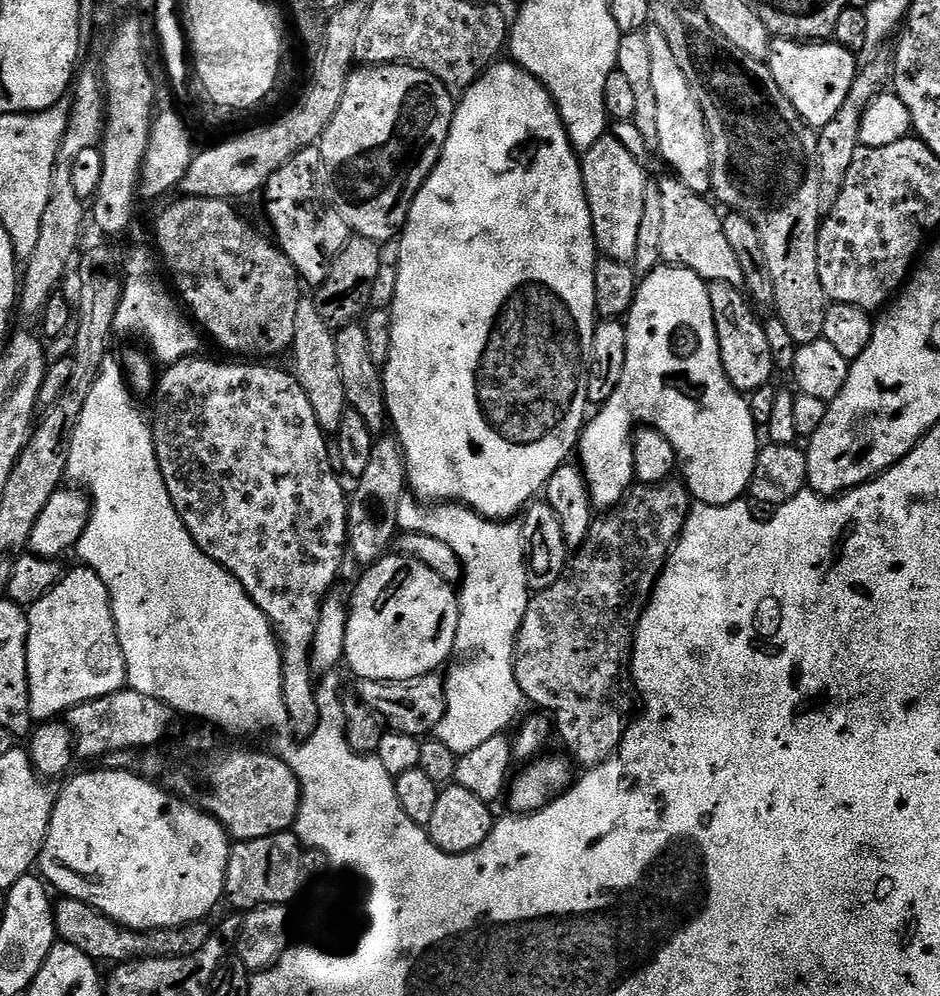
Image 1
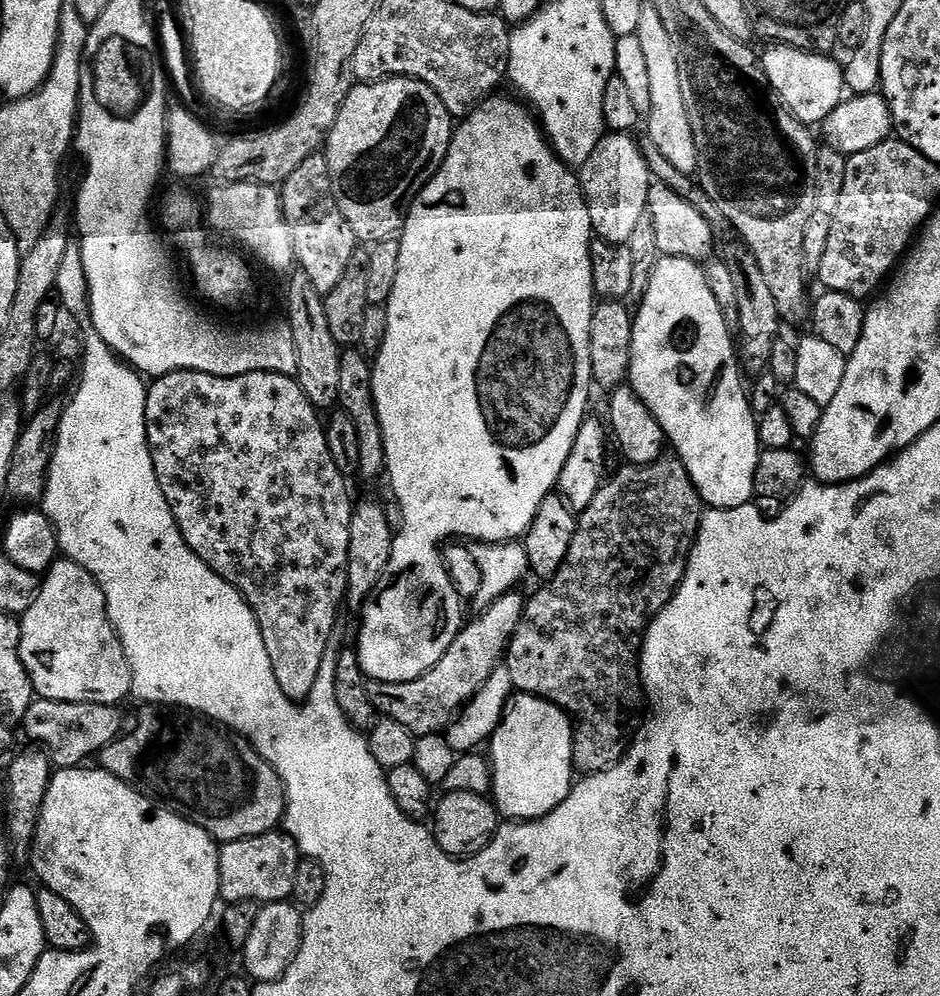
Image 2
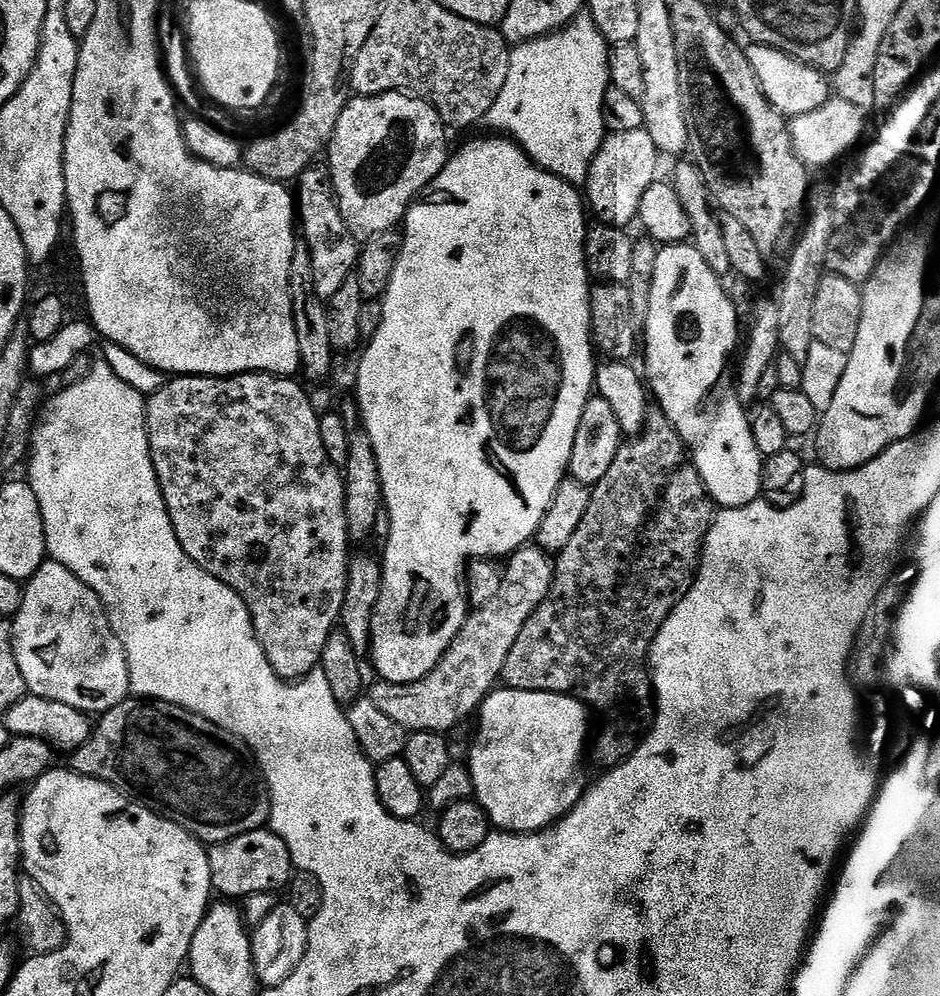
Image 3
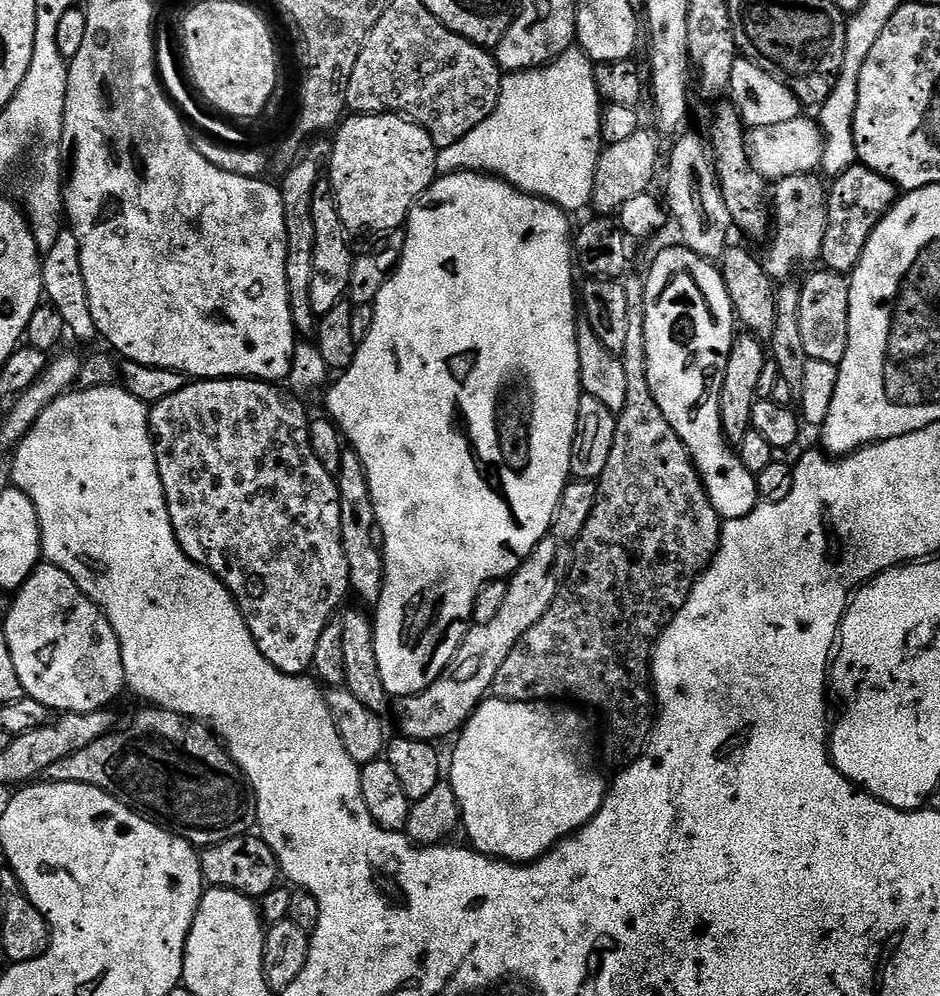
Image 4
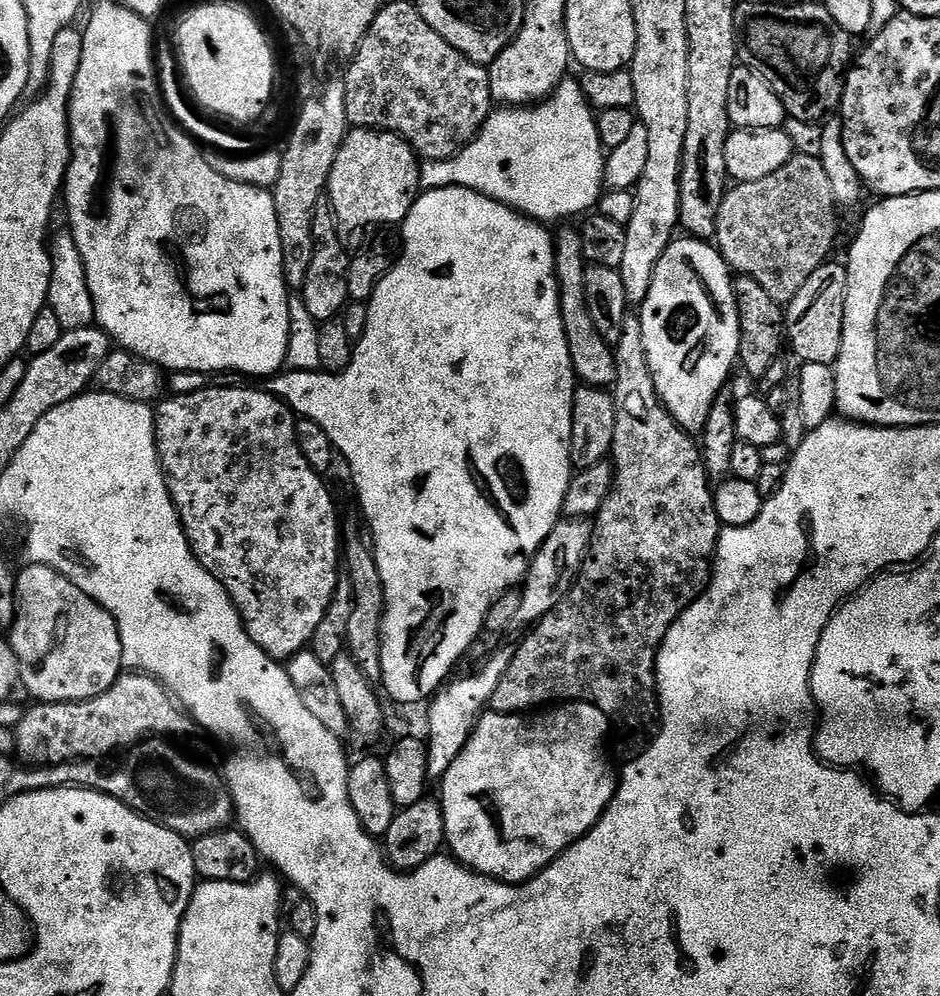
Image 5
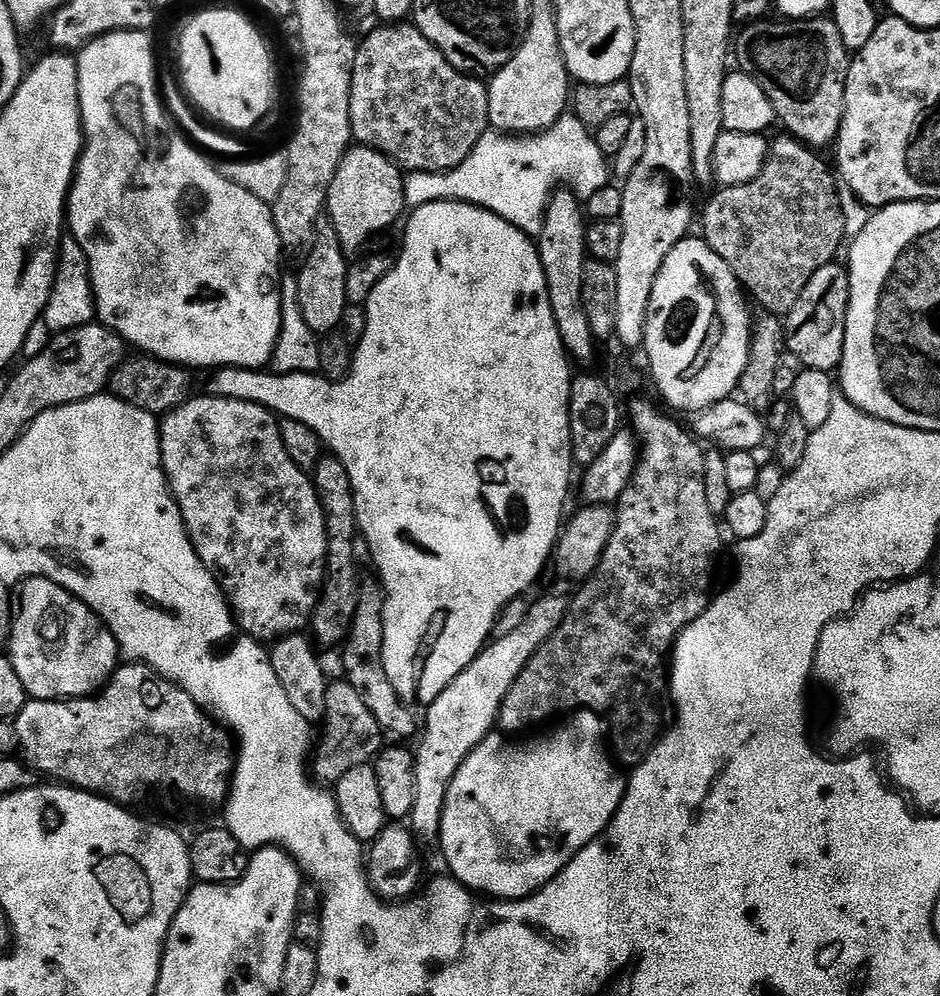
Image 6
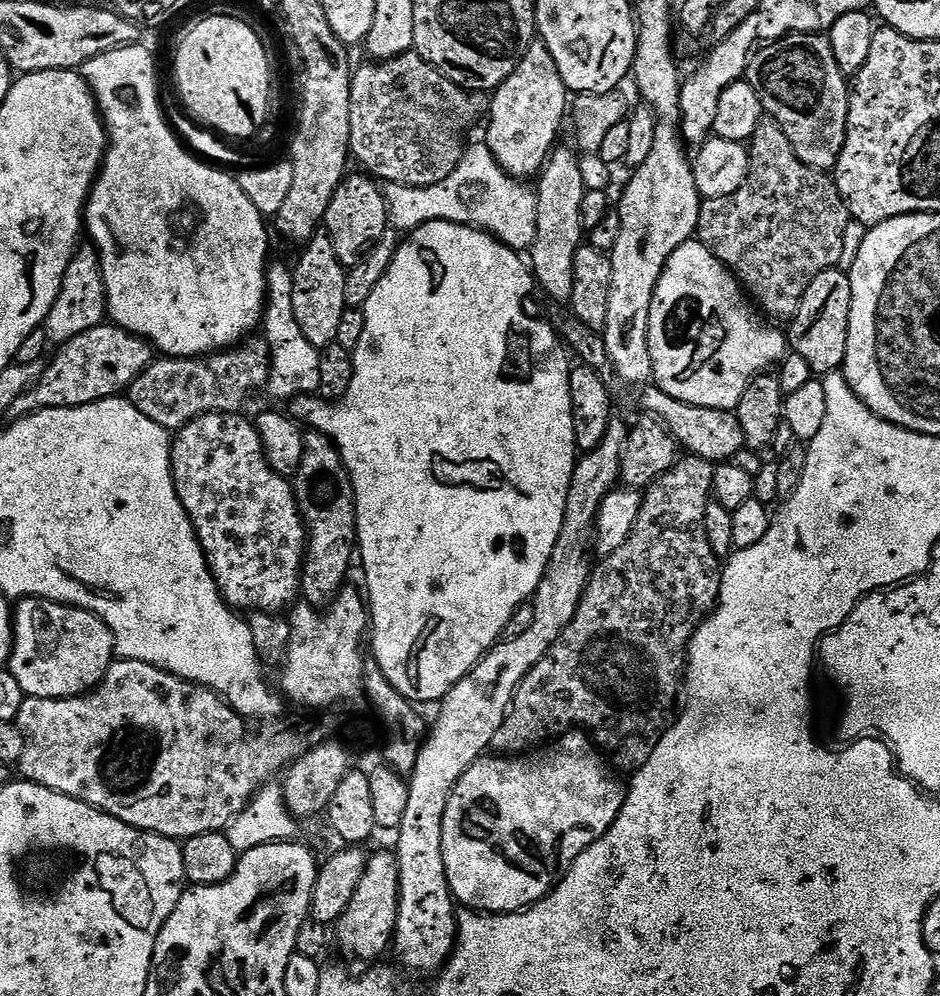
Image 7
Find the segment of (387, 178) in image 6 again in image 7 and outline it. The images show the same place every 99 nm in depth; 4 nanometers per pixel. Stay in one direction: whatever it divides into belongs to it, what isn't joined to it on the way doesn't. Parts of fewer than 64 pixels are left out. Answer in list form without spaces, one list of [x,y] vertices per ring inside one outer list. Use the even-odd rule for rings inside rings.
[[[345,175],[338,186],[334,198],[324,215],[323,231],[327,232],[330,242],[334,242],[334,254],[345,269],[350,269],[364,257],[365,252],[377,244],[390,228],[388,204],[384,201],[381,185],[367,175]]]

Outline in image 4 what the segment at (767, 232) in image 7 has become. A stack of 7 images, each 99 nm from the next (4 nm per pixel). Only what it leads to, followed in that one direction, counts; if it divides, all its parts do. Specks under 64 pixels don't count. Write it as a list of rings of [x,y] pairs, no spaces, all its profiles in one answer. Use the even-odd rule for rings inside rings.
[[[801,174],[777,180],[771,189],[770,212],[774,217],[770,229],[772,241],[768,244],[768,253],[762,256],[762,263],[773,282],[791,281],[799,264],[812,264],[820,260],[828,225],[828,192],[823,182],[819,175]]]

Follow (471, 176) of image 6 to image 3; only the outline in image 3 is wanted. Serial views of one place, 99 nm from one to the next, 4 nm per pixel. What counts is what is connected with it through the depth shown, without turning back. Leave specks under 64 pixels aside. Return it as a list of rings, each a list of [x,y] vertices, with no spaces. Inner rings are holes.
[[[581,14],[567,28],[542,40],[532,40],[511,49],[508,58],[506,86],[498,102],[490,106],[483,127],[497,128],[497,133],[511,138],[537,167],[552,173],[565,183],[580,186],[588,179],[592,160],[605,138],[604,96],[608,93],[608,53],[610,45],[596,29],[591,15]]]

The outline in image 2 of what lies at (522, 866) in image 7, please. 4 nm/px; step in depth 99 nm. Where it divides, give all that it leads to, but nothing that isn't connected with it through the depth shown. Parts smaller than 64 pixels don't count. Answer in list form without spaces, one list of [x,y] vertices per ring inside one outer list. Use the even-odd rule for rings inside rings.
[[[523,694],[509,699],[486,751],[492,766],[490,796],[505,821],[540,820],[566,802],[574,783],[573,731],[573,721],[557,704]]]

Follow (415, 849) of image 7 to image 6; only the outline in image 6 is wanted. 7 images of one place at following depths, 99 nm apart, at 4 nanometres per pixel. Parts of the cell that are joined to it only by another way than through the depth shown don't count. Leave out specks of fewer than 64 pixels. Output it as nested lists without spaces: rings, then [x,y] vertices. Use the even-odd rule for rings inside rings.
[[[567,595],[565,597],[544,596],[537,604],[535,602],[529,603],[525,620],[510,634],[506,634],[506,638],[493,639],[490,646],[484,647],[476,655],[474,662],[470,662],[470,666],[466,666],[466,670],[462,670],[462,674],[458,674],[458,678],[454,678],[454,682],[450,682],[446,686],[446,690],[442,690],[442,694],[438,694],[438,698],[434,698],[434,702],[427,705],[428,725],[425,728],[423,725],[422,735],[419,737],[419,740],[421,739],[420,749],[415,749],[414,752],[416,757],[416,765],[414,766],[414,808],[410,817],[410,828],[417,837],[423,838],[425,836],[426,839],[432,841],[439,837],[442,814],[446,806],[446,794],[450,790],[450,782],[454,778],[454,774],[458,774],[462,762],[466,762],[466,758],[470,753],[487,736],[493,735],[500,719],[500,707],[506,698],[506,694],[512,689],[518,674],[522,674],[522,670],[530,662],[530,658],[534,658],[534,654],[538,649],[552,637],[554,630],[558,630],[558,626],[568,612],[569,603],[570,600]]]

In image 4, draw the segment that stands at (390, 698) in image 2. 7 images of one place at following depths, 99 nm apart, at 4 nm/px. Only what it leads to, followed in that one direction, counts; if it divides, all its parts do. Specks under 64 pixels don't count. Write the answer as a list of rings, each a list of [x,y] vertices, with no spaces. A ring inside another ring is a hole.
[[[555,538],[541,540],[510,577],[502,610],[498,610],[490,622],[469,627],[446,670],[425,692],[401,696],[395,701],[396,720],[407,739],[440,742],[443,736],[455,737],[468,723],[480,701],[491,693],[494,674],[498,674],[502,662],[510,658],[510,650],[514,650],[518,638],[522,638],[522,634],[526,634],[526,630],[530,630],[530,626],[534,626],[538,618],[550,610],[550,602],[554,602],[572,567],[572,553],[573,549],[565,541]]]

